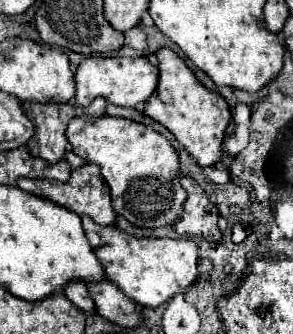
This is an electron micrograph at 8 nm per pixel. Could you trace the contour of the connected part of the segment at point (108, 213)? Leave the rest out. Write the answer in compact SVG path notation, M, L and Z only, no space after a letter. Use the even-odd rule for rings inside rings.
M86 163L78 169L72 169L70 179L66 183L48 181L48 179L24 179L24 177L20 177L20 179L16 179L16 187L24 189L24 191L36 195L36 197L50 199L56 205L62 205L68 211L74 211L78 215L90 215L98 225L112 225L116 221L116 215L114 215L114 209L112 209L112 203L110 203L110 189L104 185L98 165Z

